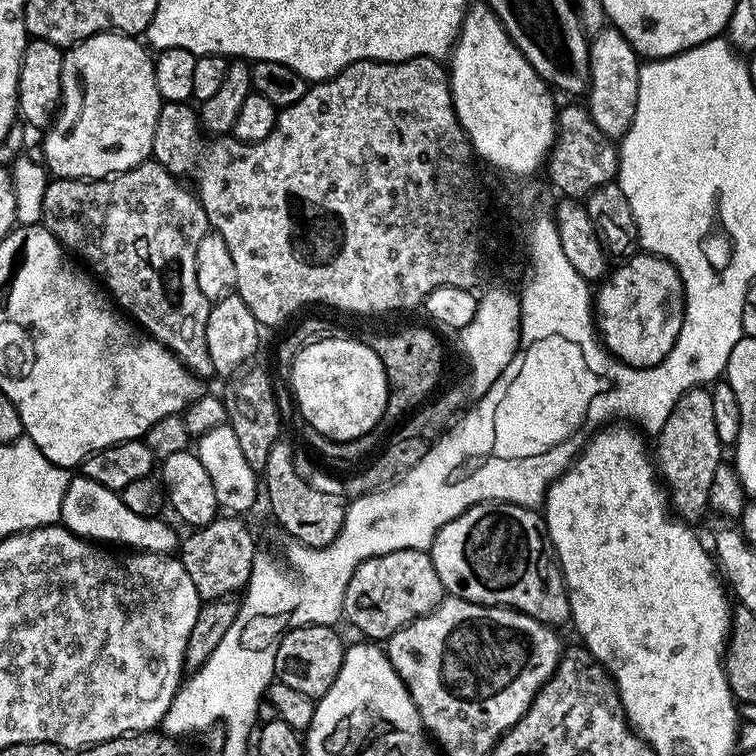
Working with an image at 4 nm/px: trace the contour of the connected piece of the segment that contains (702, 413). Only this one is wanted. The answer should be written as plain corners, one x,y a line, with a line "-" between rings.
707,387
691,388
670,410
666,426
655,437
654,463
659,479
668,493
670,508
681,521
700,520
708,508
710,482
714,482
714,470
722,462
722,445
718,429
714,427
714,398

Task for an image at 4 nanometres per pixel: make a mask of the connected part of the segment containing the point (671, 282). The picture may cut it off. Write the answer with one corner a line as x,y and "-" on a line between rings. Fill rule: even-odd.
636,254
621,264
594,296
598,335
604,347
623,364
649,368
666,359
682,330
684,283
675,266
661,256

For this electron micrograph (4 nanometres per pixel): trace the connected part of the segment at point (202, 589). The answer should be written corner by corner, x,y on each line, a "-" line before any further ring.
236,514
217,515
209,524
189,531
189,536
179,541
178,558
194,581
201,601
222,600
248,586
258,545
251,530
240,520
243,519

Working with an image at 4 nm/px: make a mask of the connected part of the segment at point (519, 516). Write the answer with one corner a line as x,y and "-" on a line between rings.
503,502
476,504
438,530
430,555
449,597
512,608
553,626
571,621
568,588
539,511

